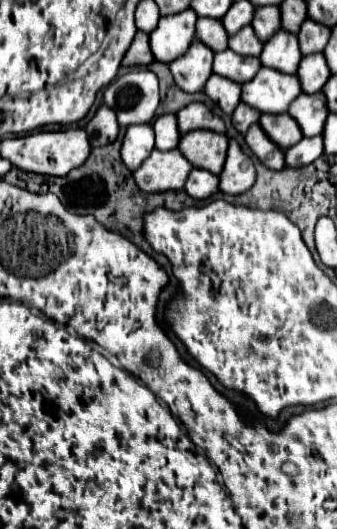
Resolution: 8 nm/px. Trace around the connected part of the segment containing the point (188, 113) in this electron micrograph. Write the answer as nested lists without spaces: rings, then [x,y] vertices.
[[[193,102],[193,104],[185,106],[183,110],[179,110],[177,122],[179,122],[181,134],[187,134],[191,130],[199,130],[199,128],[225,134],[225,122],[221,120],[221,116],[213,114],[211,108],[203,102]]]

